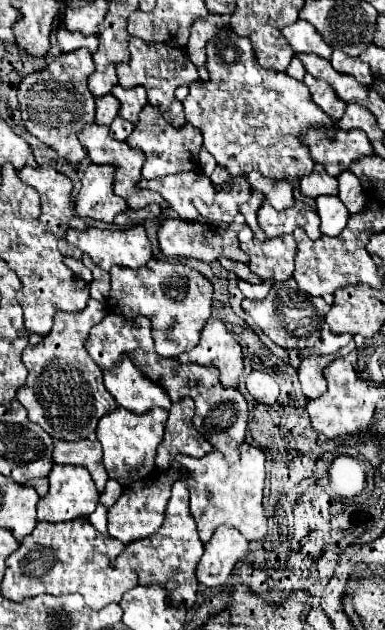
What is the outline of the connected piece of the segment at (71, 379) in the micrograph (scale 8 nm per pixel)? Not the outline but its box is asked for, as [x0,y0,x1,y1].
[17,300,117,440]

